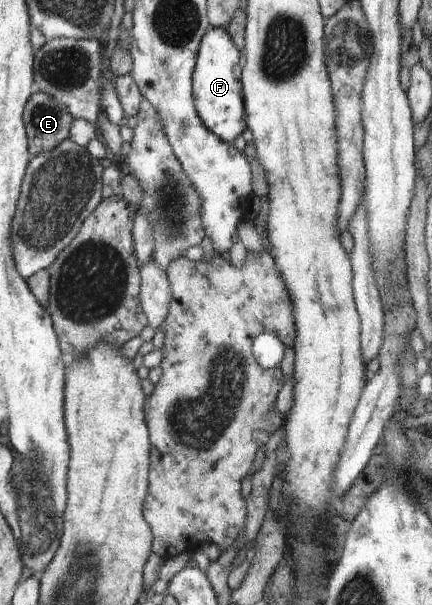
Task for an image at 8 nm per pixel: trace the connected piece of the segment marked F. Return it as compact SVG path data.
M214 28L201 39L192 76L193 102L205 126L222 141L234 142L247 128L245 100L241 81L242 57L240 48L230 37L228 30Z

